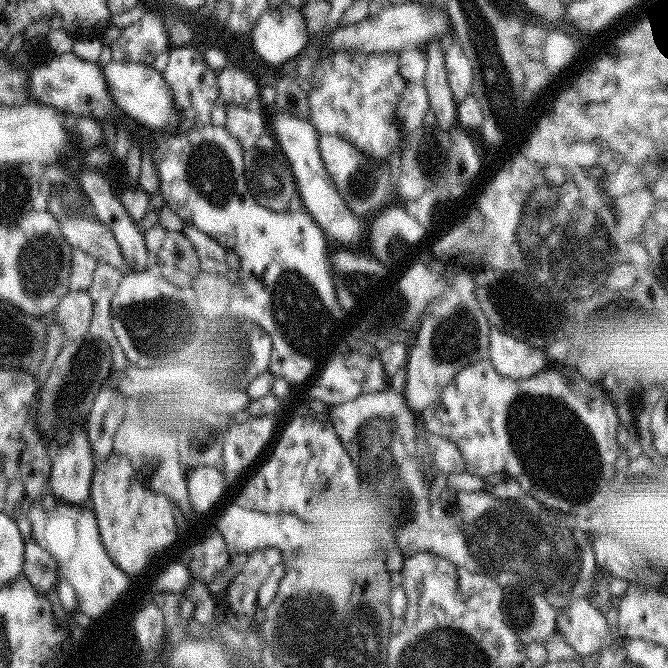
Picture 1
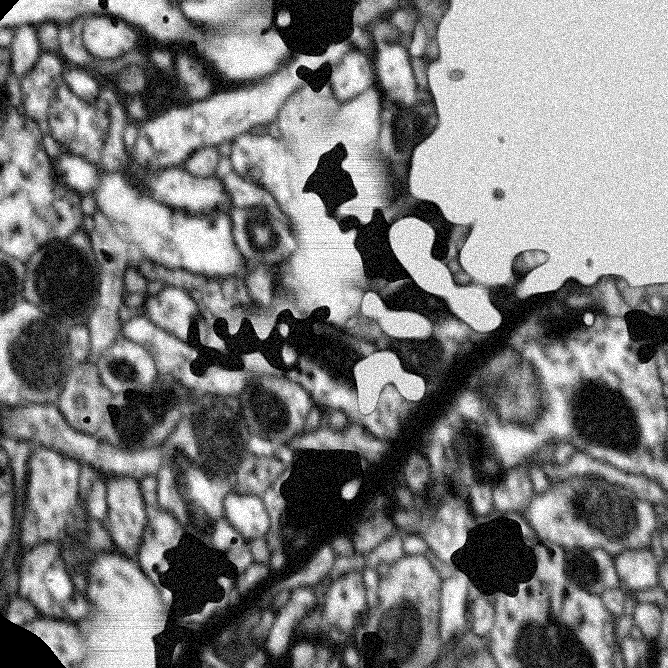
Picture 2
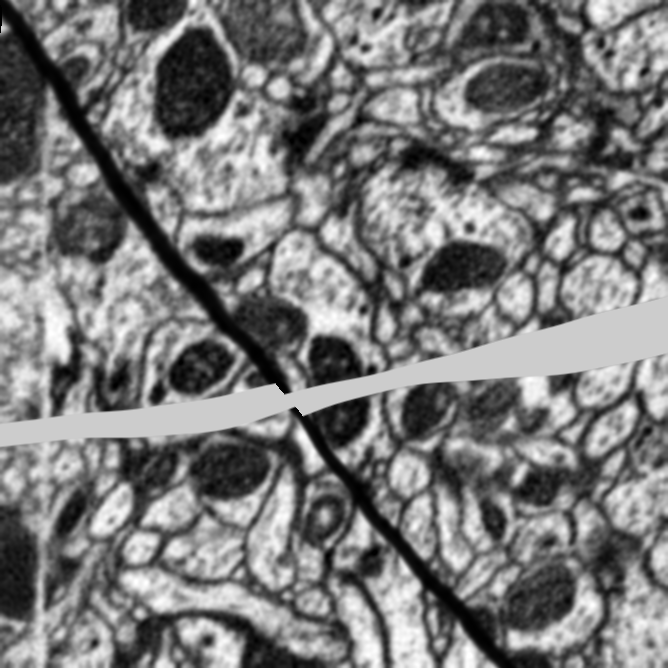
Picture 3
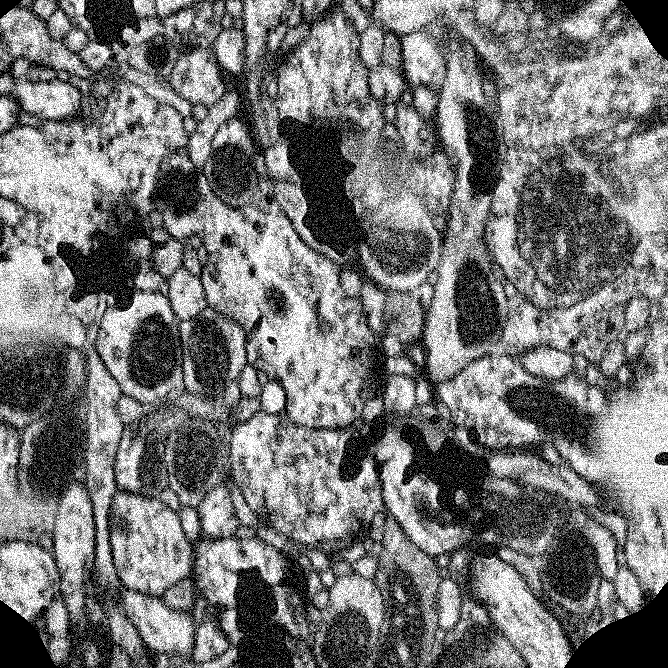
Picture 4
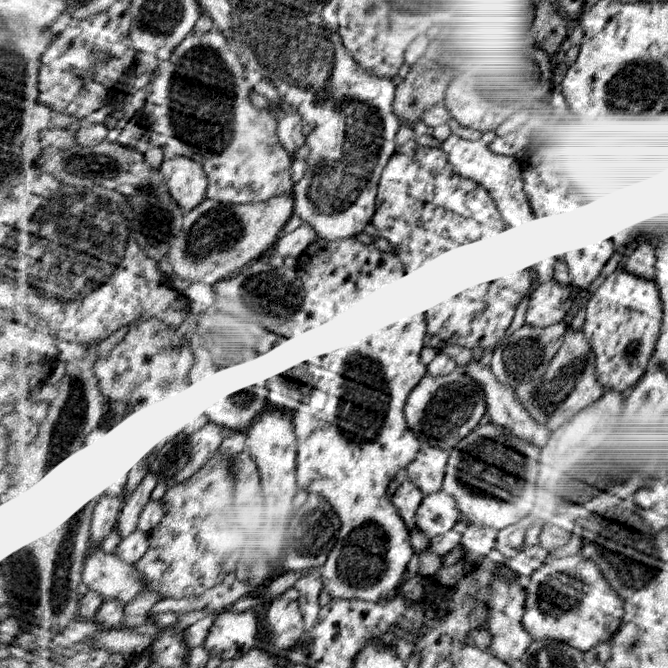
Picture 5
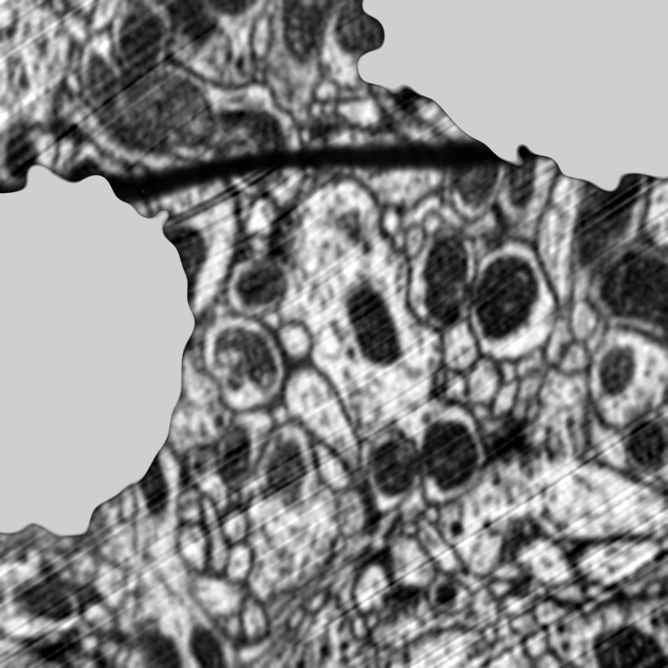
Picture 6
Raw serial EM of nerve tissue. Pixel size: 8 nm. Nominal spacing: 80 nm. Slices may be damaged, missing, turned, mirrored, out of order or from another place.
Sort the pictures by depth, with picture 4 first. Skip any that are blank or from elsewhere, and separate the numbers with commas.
4, 6, 5, 1, 3, 2

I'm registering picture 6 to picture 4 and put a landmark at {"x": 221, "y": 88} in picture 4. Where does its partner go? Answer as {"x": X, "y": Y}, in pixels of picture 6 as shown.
{"x": 391, "y": 549}

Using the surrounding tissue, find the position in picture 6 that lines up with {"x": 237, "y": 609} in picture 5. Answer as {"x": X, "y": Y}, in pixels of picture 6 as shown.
{"x": 363, "y": 566}

